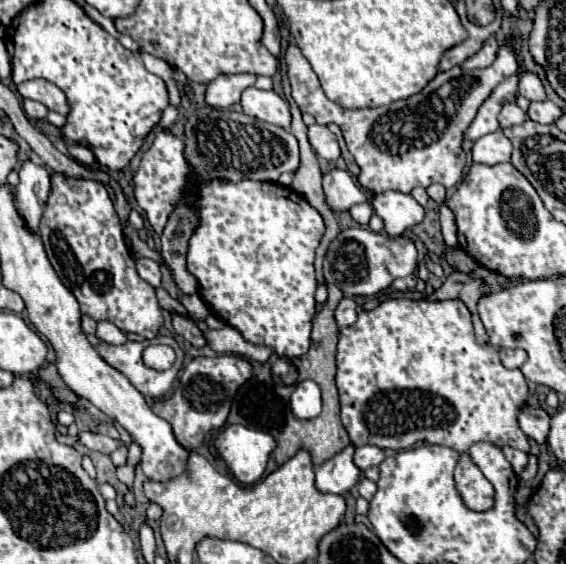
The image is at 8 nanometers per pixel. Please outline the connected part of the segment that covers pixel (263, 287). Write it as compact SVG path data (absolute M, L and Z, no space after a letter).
M242 180L238 184L210 182L198 188L200 226L190 238L188 270L198 278L200 296L210 310L254 344L272 346L282 358L298 358L310 348L310 328L316 312L314 250L324 234L322 216L298 194L270 182Z

